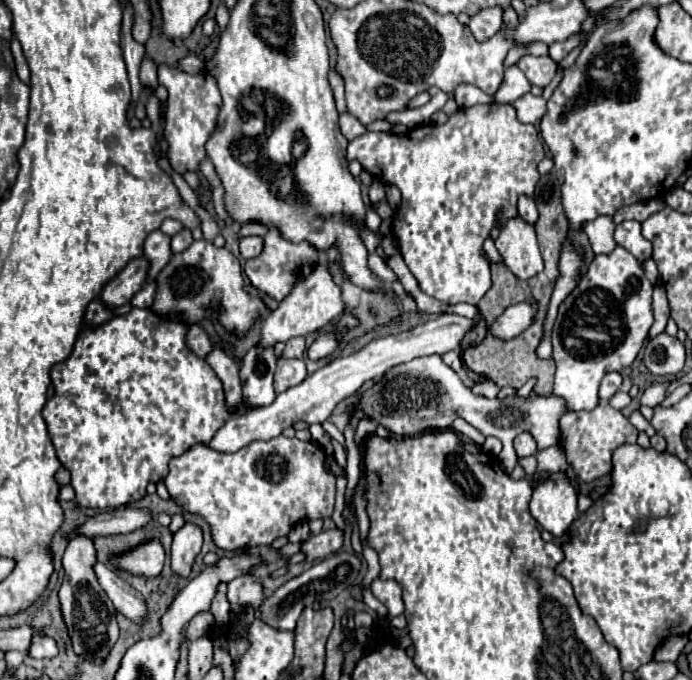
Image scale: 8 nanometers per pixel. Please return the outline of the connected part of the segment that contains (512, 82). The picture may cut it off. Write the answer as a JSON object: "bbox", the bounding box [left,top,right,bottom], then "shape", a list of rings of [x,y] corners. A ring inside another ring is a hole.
{"bbox":[494,64,530,104],"shape":[[[514,64],[506,70],[504,82],[502,82],[500,90],[494,94],[494,98],[496,98],[496,104],[510,104],[528,92],[530,92],[530,82],[526,80],[526,76],[518,68],[518,64]]]}

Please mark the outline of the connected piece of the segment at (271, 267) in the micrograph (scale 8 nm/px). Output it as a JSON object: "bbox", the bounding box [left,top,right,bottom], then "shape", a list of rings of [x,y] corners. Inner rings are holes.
{"bbox":[244,228,318,302],"shape":[[[272,228],[272,230],[268,230],[268,234],[264,238],[262,254],[258,258],[248,260],[244,266],[244,272],[260,292],[266,292],[268,296],[272,296],[280,302],[296,286],[296,282],[310,276],[310,272],[314,270],[316,264],[318,264],[318,252],[310,244],[306,244],[306,242],[290,244],[278,234],[278,230]]]}

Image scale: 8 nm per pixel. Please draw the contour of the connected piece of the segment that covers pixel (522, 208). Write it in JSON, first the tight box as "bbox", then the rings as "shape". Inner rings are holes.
{"bbox":[518,198,538,224],"shape":[[[520,198],[518,200],[518,216],[528,224],[536,224],[538,210],[536,210],[536,204],[532,198]]]}

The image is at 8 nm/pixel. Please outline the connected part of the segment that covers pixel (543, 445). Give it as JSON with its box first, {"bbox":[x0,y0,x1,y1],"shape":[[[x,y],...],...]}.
{"bbox":[346,356,566,474],"shape":[[[422,356],[410,362],[398,364],[390,368],[382,380],[374,382],[358,400],[346,408],[346,414],[352,418],[360,414],[362,418],[372,420],[374,424],[384,426],[396,436],[418,436],[424,430],[448,430],[452,422],[460,416],[484,436],[496,436],[504,448],[500,452],[500,464],[506,474],[512,474],[512,458],[514,448],[512,440],[520,432],[530,432],[536,438],[538,450],[546,450],[558,444],[558,418],[566,412],[566,402],[562,398],[552,396],[536,396],[530,394],[528,398],[522,396],[508,396],[498,400],[498,404],[490,404],[488,398],[474,394],[460,376],[442,362],[440,356]]]}

